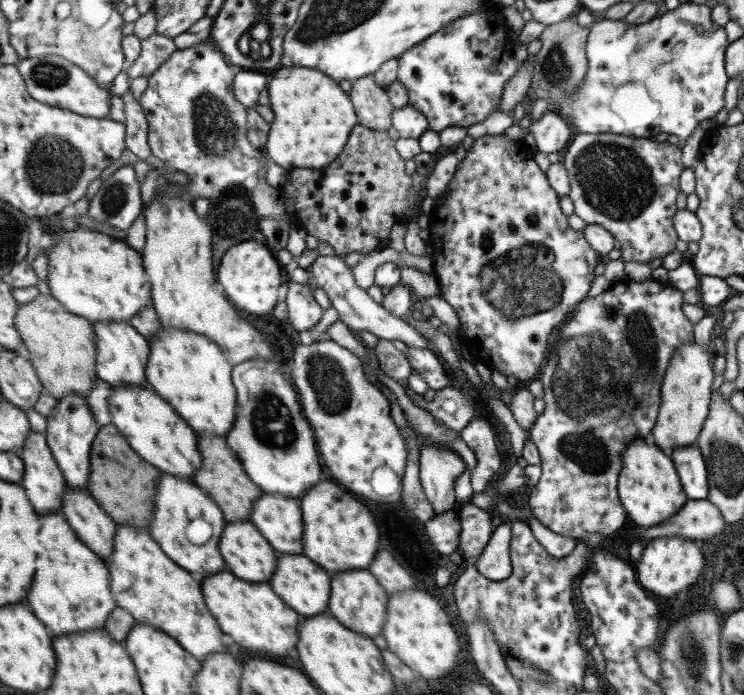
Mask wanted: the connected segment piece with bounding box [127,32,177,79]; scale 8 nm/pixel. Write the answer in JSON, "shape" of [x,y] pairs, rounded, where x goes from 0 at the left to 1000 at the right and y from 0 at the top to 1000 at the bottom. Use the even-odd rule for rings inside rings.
{"shape":[[[206,46],[203,52],[191,58],[191,75],[176,92],[171,109],[175,114],[190,112],[190,109],[202,111],[230,83],[237,72],[238,66],[233,55]]]}

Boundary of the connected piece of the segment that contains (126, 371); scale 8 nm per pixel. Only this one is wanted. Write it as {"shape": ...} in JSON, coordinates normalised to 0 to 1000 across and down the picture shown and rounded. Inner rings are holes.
{"shape":[[[128,463],[126,475],[132,489],[132,544],[152,558],[160,555],[192,555],[202,558],[198,529],[202,521],[203,498],[175,463]]]}

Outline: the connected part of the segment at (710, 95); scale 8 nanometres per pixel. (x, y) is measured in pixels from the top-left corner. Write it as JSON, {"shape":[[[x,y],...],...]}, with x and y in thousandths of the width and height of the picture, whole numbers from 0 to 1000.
{"shape":[[[915,4],[907,13],[895,16],[892,20],[880,23],[875,29],[866,33],[848,35],[832,29],[813,27],[810,24],[794,36],[794,53],[788,66],[789,83],[793,91],[792,102],[789,102],[789,115],[784,117],[784,122],[778,128],[770,131],[767,145],[765,147],[765,164],[757,164],[759,150],[737,144],[735,158],[749,161],[751,167],[757,167],[767,180],[773,181],[776,188],[782,193],[829,193],[841,194],[843,197],[876,200],[886,191],[897,191],[911,197],[913,201],[921,201],[931,186],[942,173],[958,171],[961,164],[973,153],[974,122],[978,109],[973,101],[973,75],[978,65],[977,55],[970,37],[962,36],[953,24],[954,12],[946,6]]]}

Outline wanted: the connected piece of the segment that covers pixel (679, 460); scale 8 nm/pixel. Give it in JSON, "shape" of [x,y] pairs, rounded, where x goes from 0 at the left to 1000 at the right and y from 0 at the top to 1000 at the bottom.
{"shape":[[[934,639],[913,642],[899,658],[905,662],[922,715],[930,721],[948,719],[952,708],[950,673],[938,643]]]}

